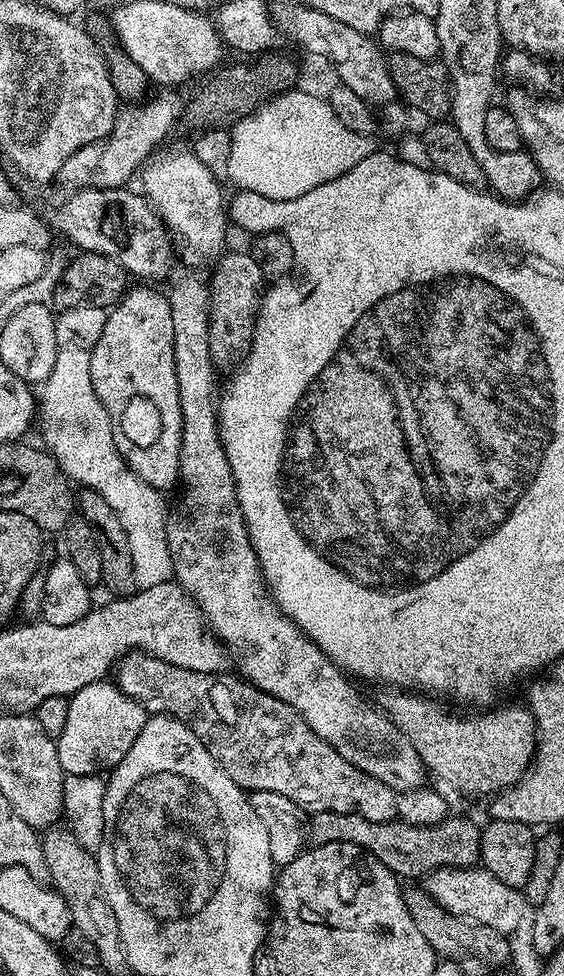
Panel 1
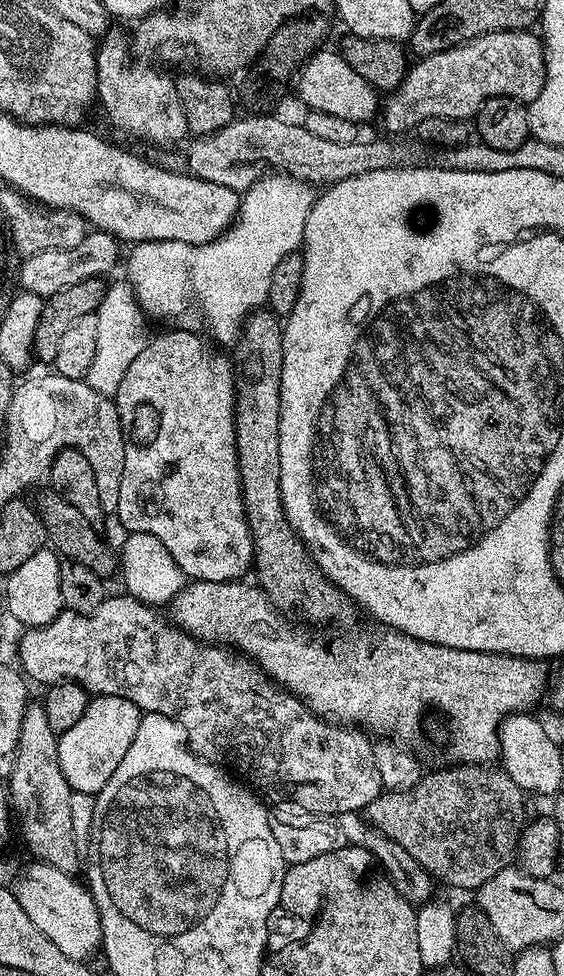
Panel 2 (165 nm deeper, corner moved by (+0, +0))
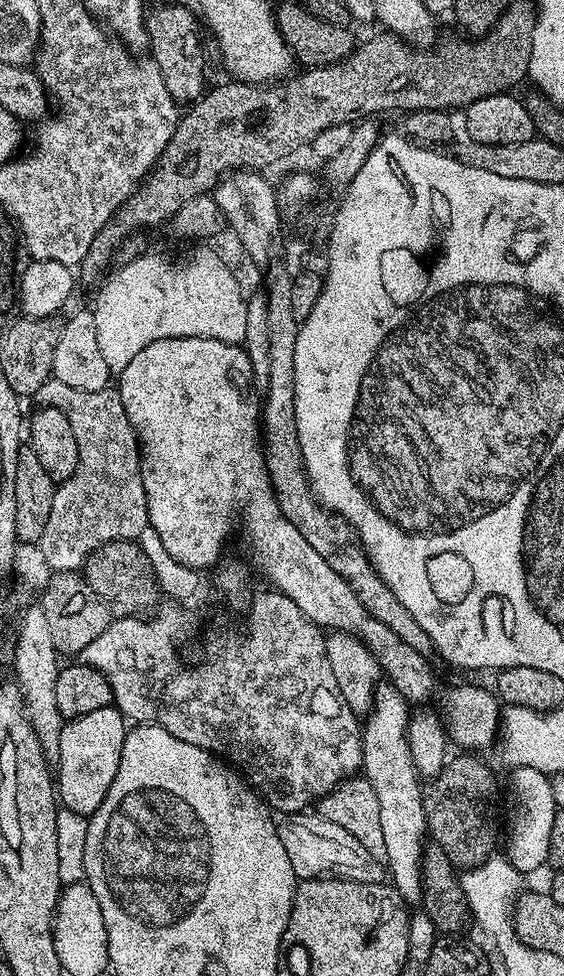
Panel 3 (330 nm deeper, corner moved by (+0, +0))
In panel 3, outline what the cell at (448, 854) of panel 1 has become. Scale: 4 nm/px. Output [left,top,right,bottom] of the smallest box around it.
[423,754,502,870]

